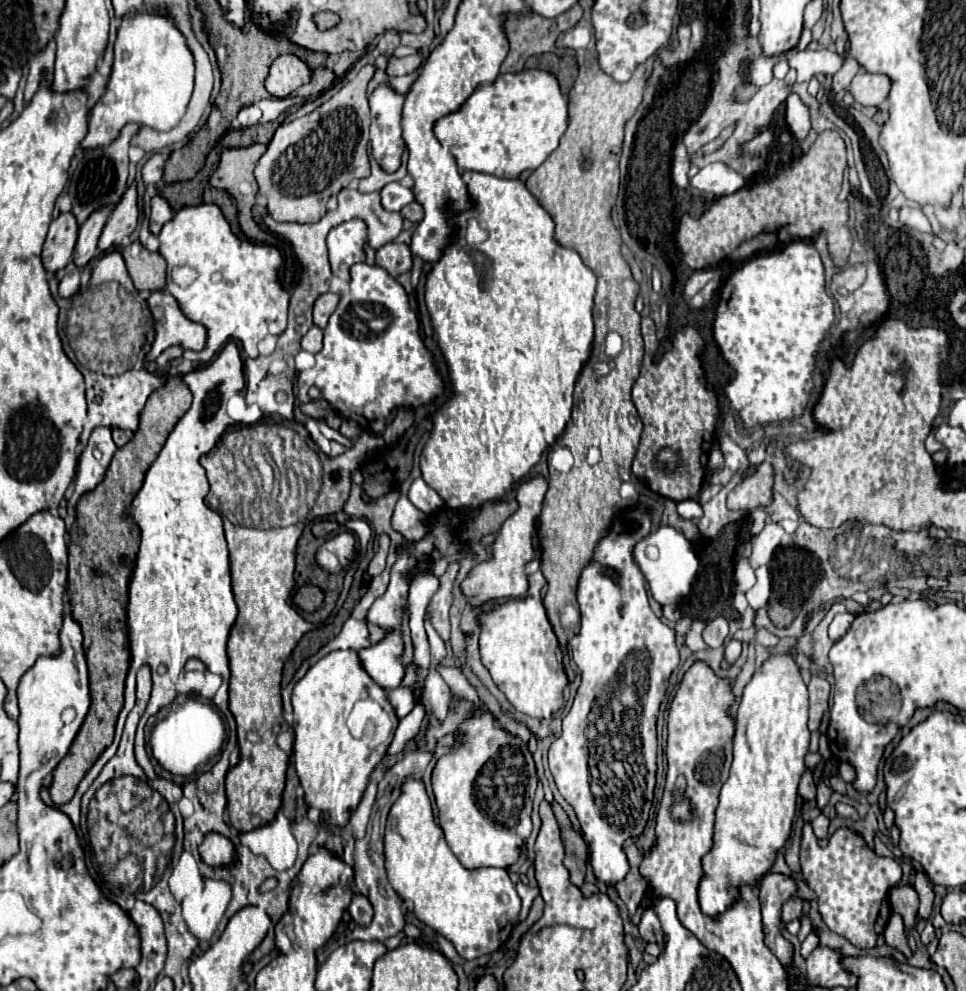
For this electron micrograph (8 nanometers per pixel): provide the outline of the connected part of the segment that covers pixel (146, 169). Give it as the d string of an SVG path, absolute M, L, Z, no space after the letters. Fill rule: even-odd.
M155 153L149 157L149 161L143 165L141 169L141 175L143 175L143 181L145 183L155 183L163 177L163 165L165 165L165 159L161 153Z

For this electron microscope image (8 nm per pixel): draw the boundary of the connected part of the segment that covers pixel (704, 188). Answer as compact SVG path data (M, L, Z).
M711 163L703 169L697 171L697 175L693 175L689 179L689 187L699 189L701 193L713 193L713 195L729 195L739 191L741 187L745 187L745 179L731 171L725 163Z

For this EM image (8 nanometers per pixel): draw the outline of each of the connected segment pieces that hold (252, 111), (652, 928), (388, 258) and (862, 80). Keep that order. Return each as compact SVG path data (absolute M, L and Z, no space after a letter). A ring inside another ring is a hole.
M249 105L249 107L243 107L237 115L237 125L239 127L251 127L251 125L257 125L261 119L261 111L257 105Z
M652 909L646 910L639 923L639 935L647 943L656 943L658 946L664 946L662 938L662 929L660 921Z
M387 243L377 249L375 265L385 267L385 271L393 277L399 277L411 269L411 251L403 243Z
M859 71L849 87L855 101L869 107L879 107L887 99L889 89L891 89L891 79L887 75L879 73L873 75L867 71Z

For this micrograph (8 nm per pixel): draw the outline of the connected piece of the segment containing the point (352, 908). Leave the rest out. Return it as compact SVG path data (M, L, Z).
M355 895L351 905L349 905L349 913L353 917L353 921L361 927L367 927L371 923L371 917L373 917L373 907L369 903L367 897L363 895Z

